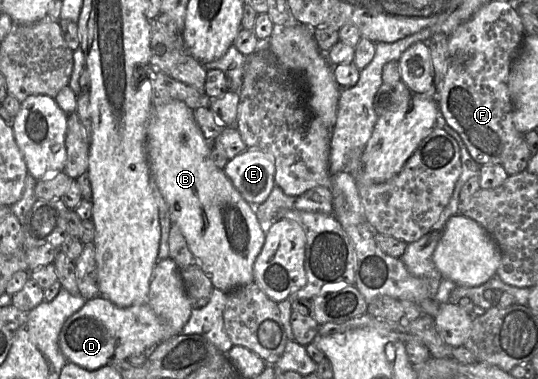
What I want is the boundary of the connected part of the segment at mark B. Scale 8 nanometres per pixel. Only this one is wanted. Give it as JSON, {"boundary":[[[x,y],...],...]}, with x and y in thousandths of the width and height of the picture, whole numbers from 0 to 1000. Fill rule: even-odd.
{"boundary":[[[322,264],[305,277],[284,282],[273,335],[273,404],[281,459],[290,472],[290,483],[296,491],[309,533],[312,536],[318,586],[327,591],[338,609],[353,662],[370,691],[375,712],[390,734],[398,760],[424,773],[442,757],[450,757],[472,744],[470,699],[474,683],[478,681],[489,652],[494,615],[489,609],[483,586],[474,565],[474,544],[468,544],[452,525],[448,512],[431,485],[429,475],[416,456],[414,443],[407,443],[401,438],[394,420],[394,396],[394,375],[379,359],[375,343],[366,327],[361,309],[361,290],[351,285],[340,266]]]}

